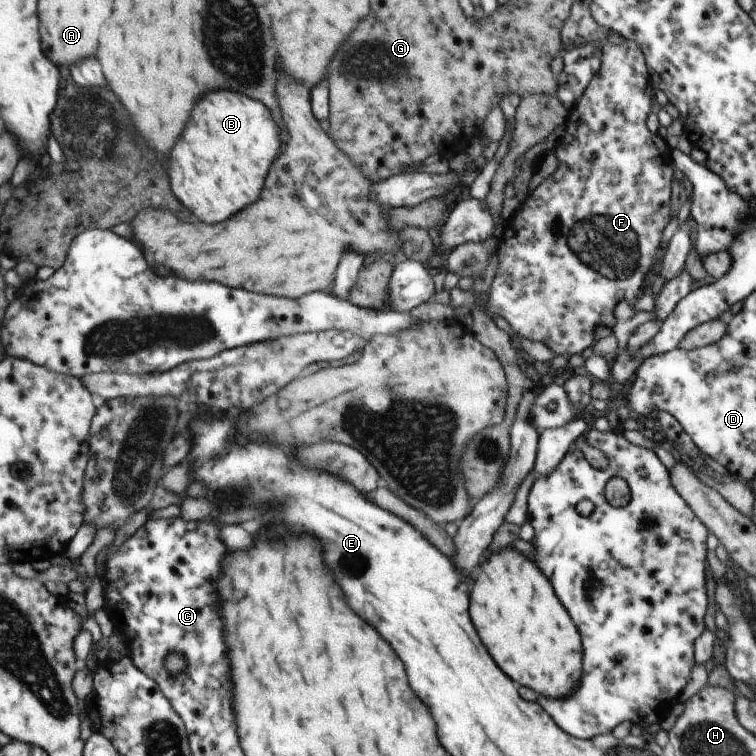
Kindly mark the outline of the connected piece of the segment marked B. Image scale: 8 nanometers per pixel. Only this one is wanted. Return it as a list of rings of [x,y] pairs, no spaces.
[[[215,90],[215,94],[207,94],[207,98],[195,106],[191,126],[187,126],[183,138],[179,138],[179,146],[175,146],[175,154],[171,154],[169,174],[177,198],[183,200],[203,222],[217,224],[257,200],[265,174],[270,170],[269,164],[274,162],[279,148],[279,130],[267,109],[261,102],[231,90]]]

